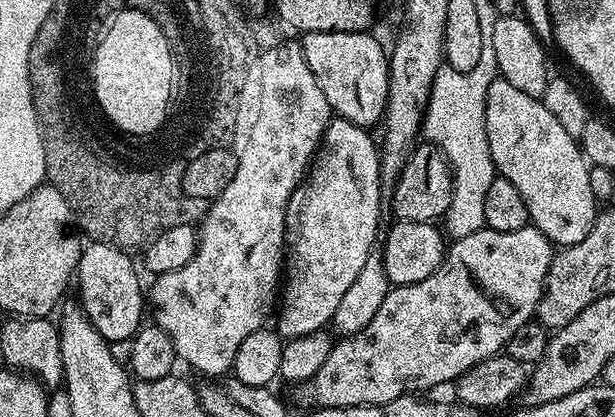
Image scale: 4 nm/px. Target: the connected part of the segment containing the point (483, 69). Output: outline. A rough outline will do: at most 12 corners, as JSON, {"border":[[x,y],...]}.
{"border":[[481,62],[433,78],[421,136],[451,167],[452,241],[485,226],[497,175],[485,98],[498,76]]}

